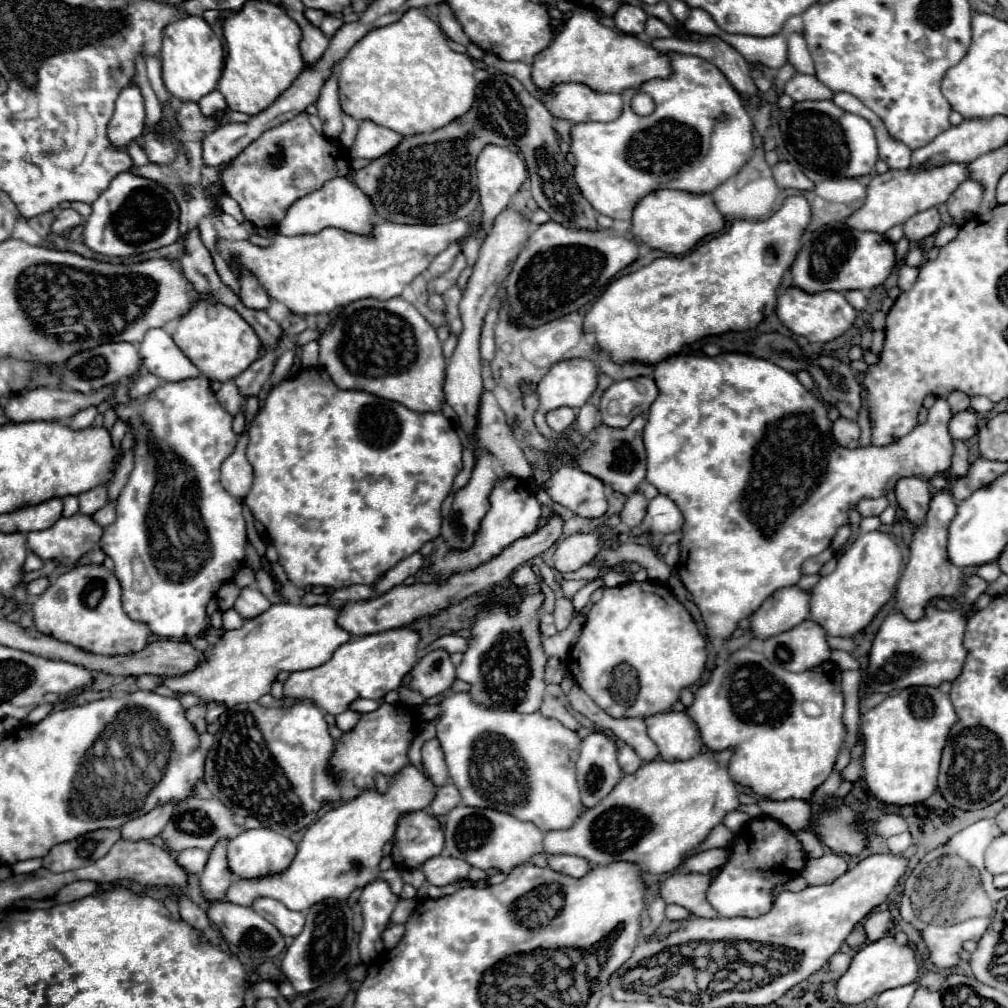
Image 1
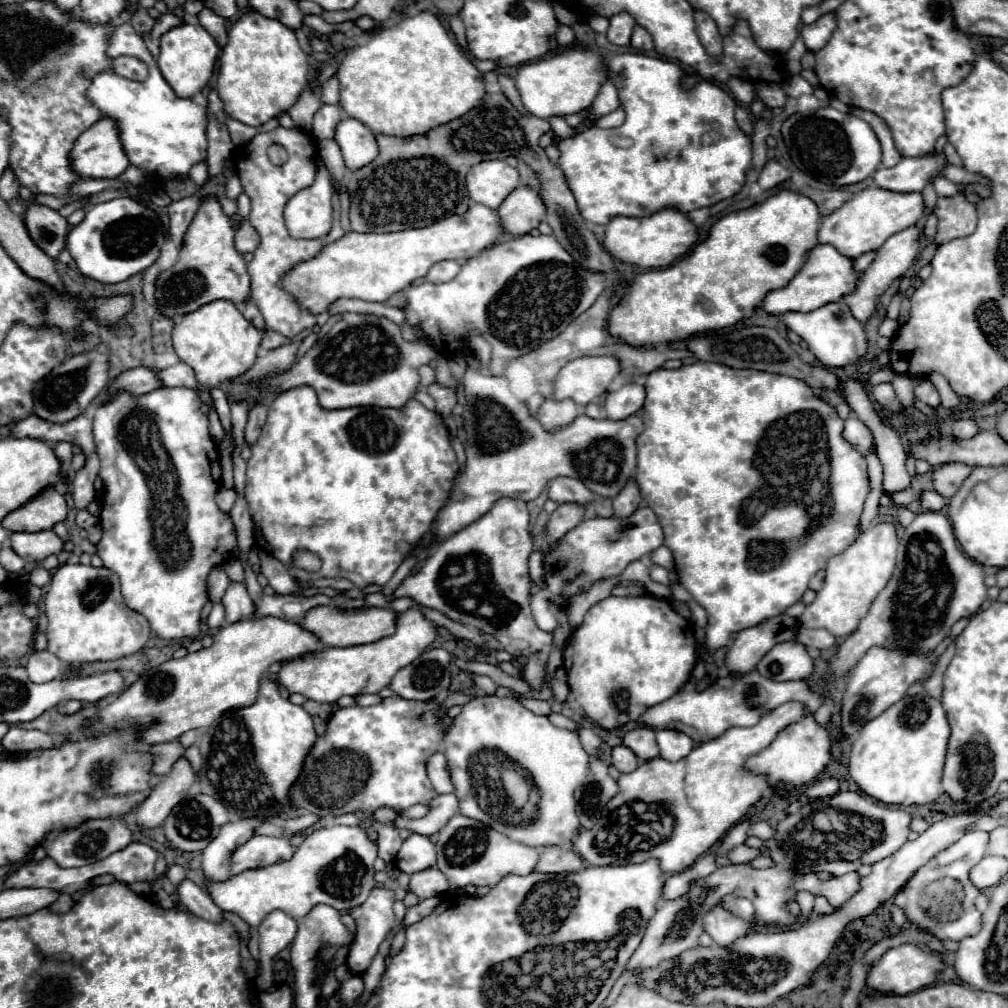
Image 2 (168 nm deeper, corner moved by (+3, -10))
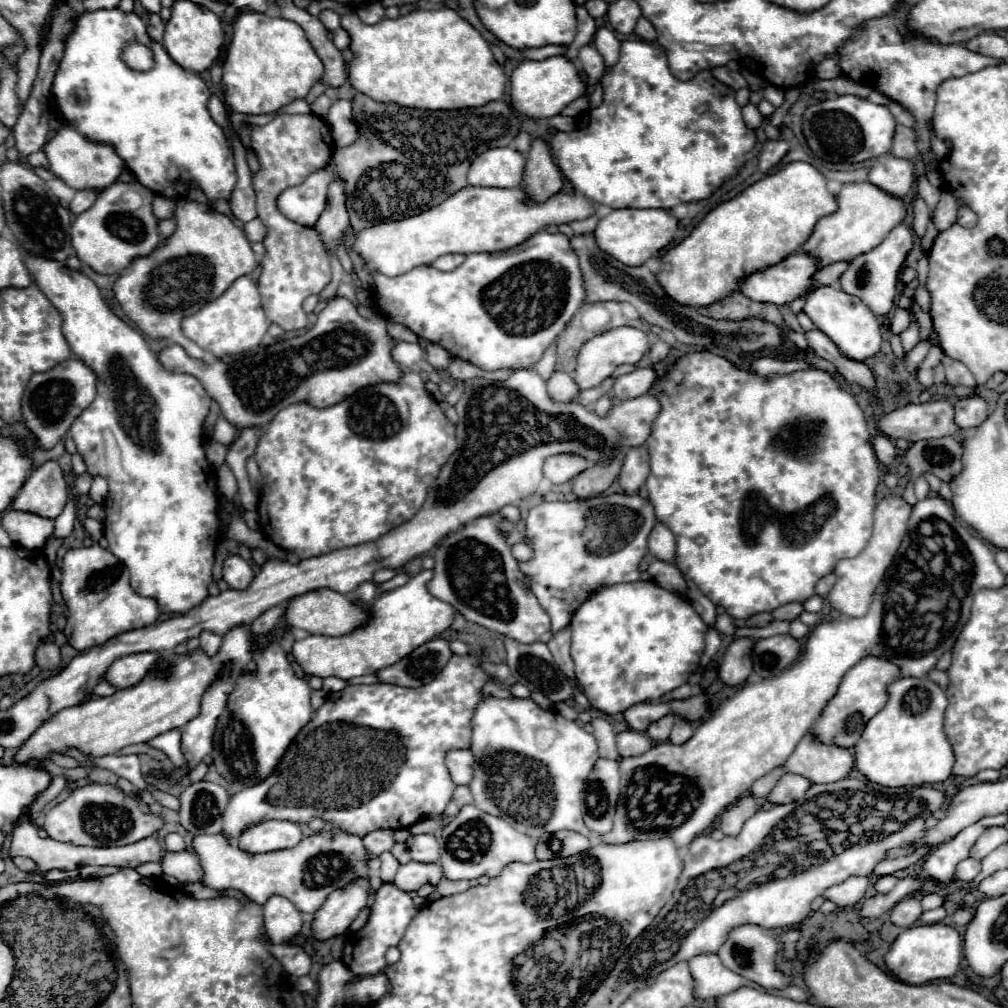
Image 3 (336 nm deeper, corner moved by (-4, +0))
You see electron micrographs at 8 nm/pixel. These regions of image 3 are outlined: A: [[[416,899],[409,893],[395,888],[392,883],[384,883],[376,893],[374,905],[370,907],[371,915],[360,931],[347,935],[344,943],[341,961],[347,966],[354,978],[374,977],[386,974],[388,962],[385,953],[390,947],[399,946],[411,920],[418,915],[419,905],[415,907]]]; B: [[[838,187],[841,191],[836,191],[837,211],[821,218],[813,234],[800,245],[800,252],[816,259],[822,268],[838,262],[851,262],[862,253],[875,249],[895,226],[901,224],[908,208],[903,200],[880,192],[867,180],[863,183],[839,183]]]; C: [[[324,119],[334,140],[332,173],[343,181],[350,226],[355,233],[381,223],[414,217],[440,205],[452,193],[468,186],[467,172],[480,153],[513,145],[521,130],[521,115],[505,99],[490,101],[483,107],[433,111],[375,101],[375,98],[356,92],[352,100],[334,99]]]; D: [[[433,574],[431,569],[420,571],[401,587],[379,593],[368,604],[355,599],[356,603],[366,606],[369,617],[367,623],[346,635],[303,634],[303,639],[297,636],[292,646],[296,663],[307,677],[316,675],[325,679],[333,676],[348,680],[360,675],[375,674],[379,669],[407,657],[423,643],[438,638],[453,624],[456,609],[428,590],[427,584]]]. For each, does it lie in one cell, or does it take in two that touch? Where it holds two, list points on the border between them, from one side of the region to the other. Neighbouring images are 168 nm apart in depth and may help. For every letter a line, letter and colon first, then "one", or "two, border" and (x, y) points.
A: one
B: one
C: two, border (352, 100), (351, 115), (358, 130), (358, 136), (349, 144), (334, 148)
D: one

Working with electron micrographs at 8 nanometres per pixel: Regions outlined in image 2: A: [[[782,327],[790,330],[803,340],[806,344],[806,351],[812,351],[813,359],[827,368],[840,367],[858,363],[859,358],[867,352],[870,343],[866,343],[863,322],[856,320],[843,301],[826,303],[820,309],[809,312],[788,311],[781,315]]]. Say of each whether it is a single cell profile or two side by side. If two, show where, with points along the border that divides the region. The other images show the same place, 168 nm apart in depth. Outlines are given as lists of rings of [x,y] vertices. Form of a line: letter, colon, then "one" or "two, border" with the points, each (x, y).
A: one

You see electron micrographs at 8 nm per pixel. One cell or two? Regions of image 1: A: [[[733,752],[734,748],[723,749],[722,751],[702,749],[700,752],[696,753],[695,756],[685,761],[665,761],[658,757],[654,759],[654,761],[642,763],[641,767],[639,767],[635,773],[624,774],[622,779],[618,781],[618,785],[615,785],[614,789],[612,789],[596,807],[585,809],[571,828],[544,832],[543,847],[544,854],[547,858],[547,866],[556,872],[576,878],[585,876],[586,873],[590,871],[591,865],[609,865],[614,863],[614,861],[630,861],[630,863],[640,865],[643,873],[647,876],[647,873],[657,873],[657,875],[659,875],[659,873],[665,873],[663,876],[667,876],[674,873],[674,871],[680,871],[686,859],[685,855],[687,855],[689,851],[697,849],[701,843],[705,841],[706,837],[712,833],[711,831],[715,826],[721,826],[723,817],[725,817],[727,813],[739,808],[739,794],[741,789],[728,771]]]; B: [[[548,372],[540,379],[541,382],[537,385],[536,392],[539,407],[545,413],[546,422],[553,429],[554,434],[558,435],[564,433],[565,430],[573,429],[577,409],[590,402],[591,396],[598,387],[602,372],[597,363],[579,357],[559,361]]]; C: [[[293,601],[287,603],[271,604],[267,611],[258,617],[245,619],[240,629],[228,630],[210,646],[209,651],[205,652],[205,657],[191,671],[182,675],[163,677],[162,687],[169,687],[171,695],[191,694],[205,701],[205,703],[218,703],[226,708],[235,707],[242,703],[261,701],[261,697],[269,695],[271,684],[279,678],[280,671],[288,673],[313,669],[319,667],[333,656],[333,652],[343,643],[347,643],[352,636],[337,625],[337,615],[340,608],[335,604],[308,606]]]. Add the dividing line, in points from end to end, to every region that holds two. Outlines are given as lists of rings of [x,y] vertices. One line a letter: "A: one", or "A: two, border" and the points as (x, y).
A: two, border (545, 855), (547, 853), (574, 854), (582, 856), (591, 864)
B: two, border (576, 409), (570, 406), (558, 406), (545, 413)
C: one

